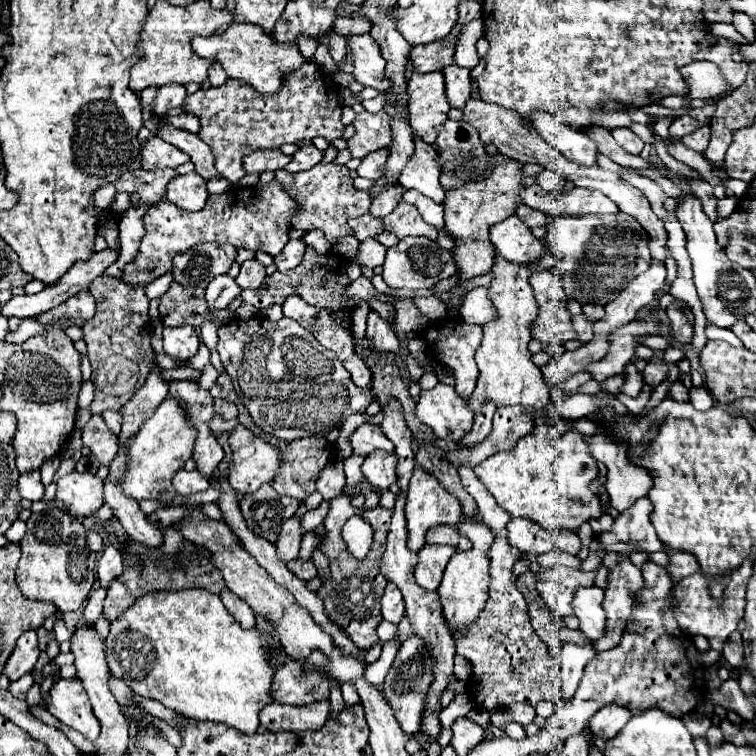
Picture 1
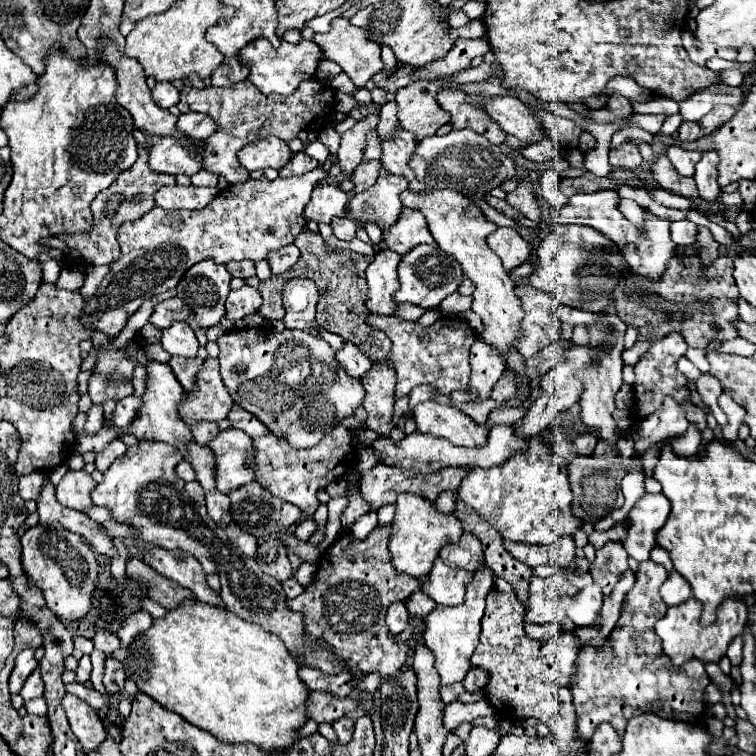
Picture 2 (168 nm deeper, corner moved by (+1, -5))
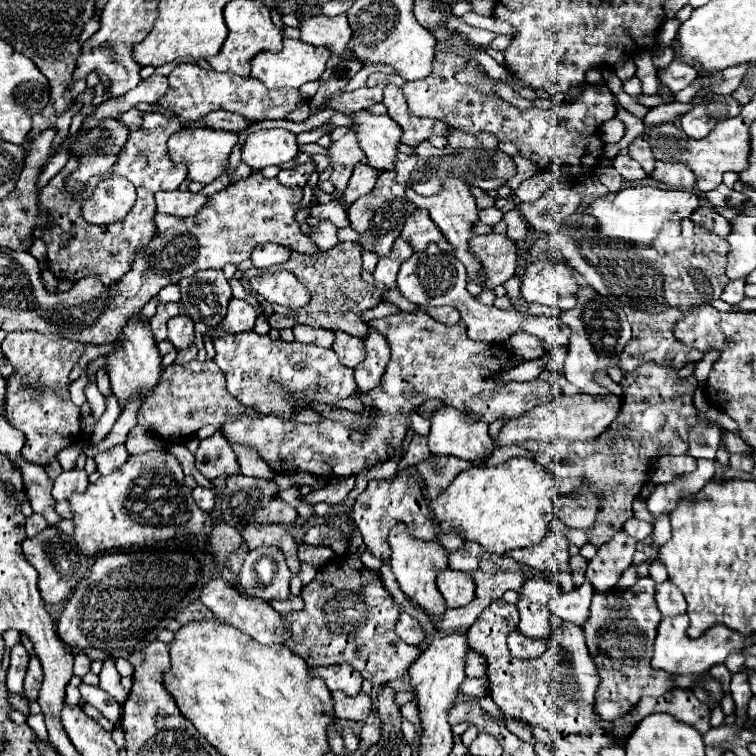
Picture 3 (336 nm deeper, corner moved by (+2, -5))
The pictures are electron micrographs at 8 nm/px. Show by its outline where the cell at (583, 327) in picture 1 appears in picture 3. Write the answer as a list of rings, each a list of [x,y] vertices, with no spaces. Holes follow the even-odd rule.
[[[454,407],[434,411],[430,417],[432,429],[428,447],[434,455],[452,455],[472,463],[484,463],[494,451],[488,425],[462,419],[462,415],[464,413],[456,411]]]

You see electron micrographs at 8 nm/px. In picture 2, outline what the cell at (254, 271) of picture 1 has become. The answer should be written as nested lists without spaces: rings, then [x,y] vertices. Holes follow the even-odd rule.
[[[243,285],[241,289],[229,293],[229,299],[227,299],[227,317],[231,321],[243,319],[245,315],[255,313],[261,307],[261,301],[263,299],[261,299],[259,289]]]

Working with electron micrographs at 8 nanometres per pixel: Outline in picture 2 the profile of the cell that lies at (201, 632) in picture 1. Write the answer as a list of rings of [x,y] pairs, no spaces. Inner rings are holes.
[[[197,599],[179,603],[179,607],[169,609],[165,617],[153,619],[147,631],[135,635],[133,643],[119,647],[111,657],[123,663],[125,675],[137,683],[141,693],[229,743],[255,743],[265,751],[285,749],[295,743],[295,731],[307,721],[305,699],[309,691],[301,683],[297,675],[299,667],[283,641],[255,623],[245,623],[231,611],[211,603]]]

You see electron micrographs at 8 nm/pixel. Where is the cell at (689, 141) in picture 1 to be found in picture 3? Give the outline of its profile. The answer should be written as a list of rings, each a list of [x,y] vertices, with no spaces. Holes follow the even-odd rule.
[[[656,161],[654,171],[650,175],[656,183],[668,187],[668,189],[694,189],[694,175],[688,171],[688,167],[680,167],[680,163],[660,163]]]

